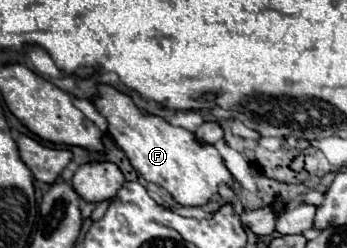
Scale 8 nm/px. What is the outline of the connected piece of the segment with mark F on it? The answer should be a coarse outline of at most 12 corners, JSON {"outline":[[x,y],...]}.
{"outline":[[98,84],[94,108],[146,182],[204,206],[234,180],[212,144]]}

